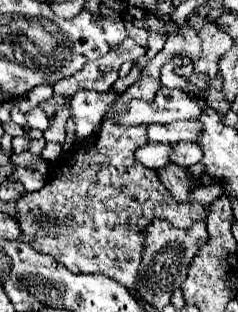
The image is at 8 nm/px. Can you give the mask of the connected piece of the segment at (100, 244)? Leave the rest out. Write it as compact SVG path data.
M184 23L180 27L184 29L184 35L170 35L164 49L142 67L140 79L134 85L130 85L114 101L114 105L110 107L110 111L106 113L106 117L100 123L100 131L86 141L74 143L72 147L80 147L80 149L74 151L62 165L58 165L54 169L54 173L46 181L46 185L36 193L28 193L28 195L20 197L16 203L16 209L18 209L16 219L20 221L20 229L24 233L22 241L32 245L36 251L52 255L58 263L62 263L66 269L70 269L74 273L104 273L130 291L136 289L136 283L140 279L140 261L142 261L142 251L146 245L146 227L154 217L164 217L164 219L172 221L174 225L192 225L192 221L196 221L196 219L206 219L206 209L202 203L196 203L196 201L180 203L180 201L176 201L168 193L164 183L160 181L158 173L154 169L144 167L134 157L134 151L148 143L146 133L148 133L150 125L122 127L120 123L114 121L116 115L124 115L128 111L128 103L132 99L152 101L156 97L156 91L162 87L162 83L160 83L162 65L170 63L176 57L182 57L180 53L184 53L184 51L192 57L192 63L200 57L200 35L198 35L198 31L192 29L190 25L184 25Z

